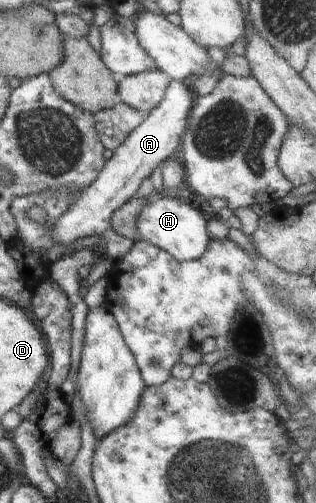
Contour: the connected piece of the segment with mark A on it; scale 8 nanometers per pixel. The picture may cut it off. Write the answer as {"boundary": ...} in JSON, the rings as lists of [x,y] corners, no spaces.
{"boundary":[[[171,79],[164,98],[156,102],[154,108],[144,120],[125,138],[125,141],[107,156],[103,169],[97,174],[95,181],[83,189],[81,197],[56,219],[49,227],[49,236],[57,243],[69,244],[80,237],[102,235],[104,244],[101,248],[111,261],[120,260],[131,248],[133,241],[116,234],[112,230],[112,215],[124,203],[127,203],[145,178],[165,161],[182,142],[187,129],[188,117],[191,115],[195,97],[189,87],[189,81]]]}

